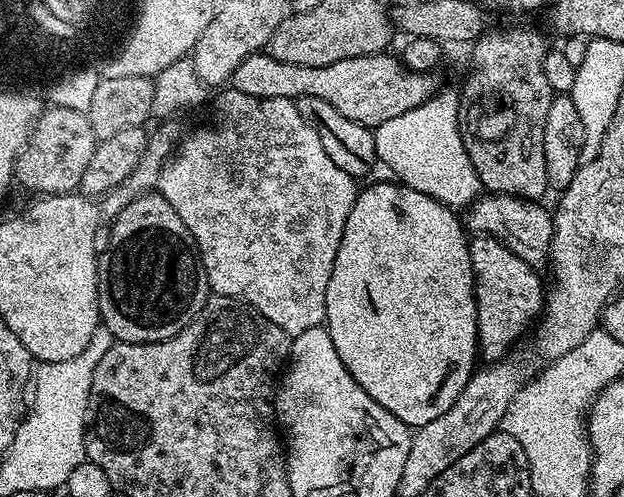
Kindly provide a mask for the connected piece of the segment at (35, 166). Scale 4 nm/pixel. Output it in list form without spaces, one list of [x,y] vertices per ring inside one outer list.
[[[58,106],[45,109],[37,119],[28,143],[30,158],[23,157],[17,167],[17,181],[22,181],[24,189],[35,190],[38,196],[75,193],[81,187],[95,145],[94,129],[85,113]]]

